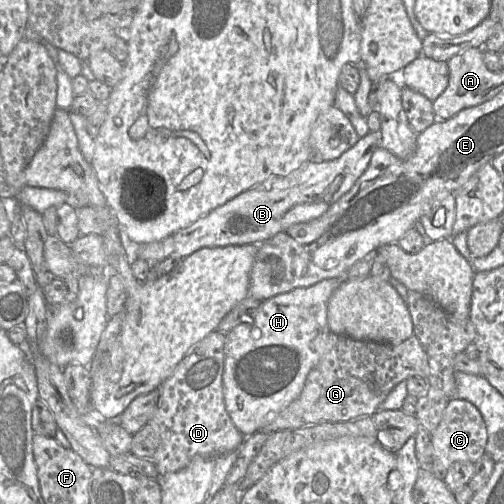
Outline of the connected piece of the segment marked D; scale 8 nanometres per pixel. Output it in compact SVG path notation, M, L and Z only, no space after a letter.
M219 331L208 334L192 347L159 389L159 399L151 424L159 434L159 446L152 460L160 476L185 468L197 456L219 456L238 450L245 438L232 423L225 409L222 375L225 360L226 335Z

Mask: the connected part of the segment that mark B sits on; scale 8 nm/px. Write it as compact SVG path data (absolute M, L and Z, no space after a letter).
M369 131L334 160L305 161L287 175L272 177L244 191L188 227L164 239L140 244L135 248L137 259L145 260L152 266L168 257L183 259L202 248L261 244L293 225L314 220L354 186L378 147L380 133Z

